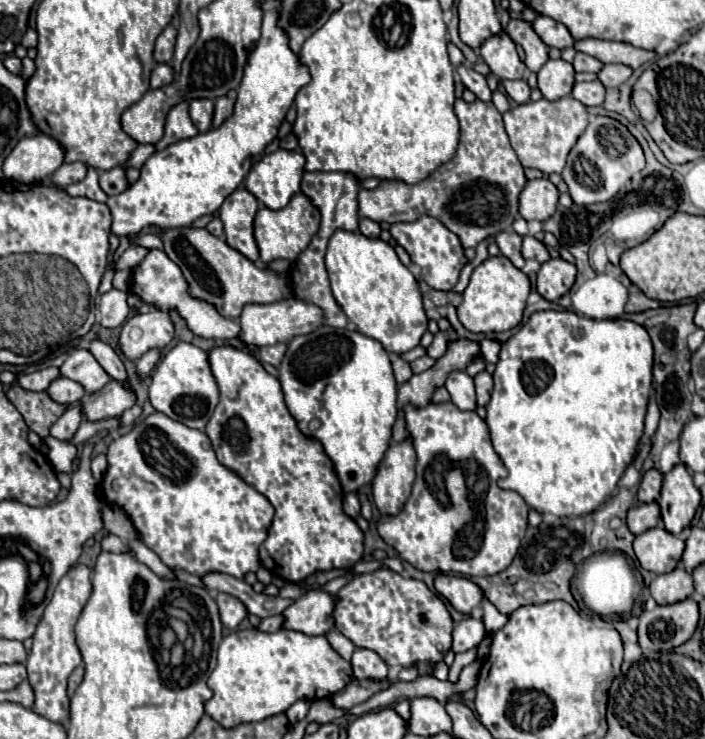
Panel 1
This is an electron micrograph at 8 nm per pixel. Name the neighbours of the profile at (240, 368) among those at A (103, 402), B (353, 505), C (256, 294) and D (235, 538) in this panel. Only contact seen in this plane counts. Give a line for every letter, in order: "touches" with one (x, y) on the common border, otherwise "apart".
A: apart
B: touches (344, 510)
C: apart
D: touches (247, 484)

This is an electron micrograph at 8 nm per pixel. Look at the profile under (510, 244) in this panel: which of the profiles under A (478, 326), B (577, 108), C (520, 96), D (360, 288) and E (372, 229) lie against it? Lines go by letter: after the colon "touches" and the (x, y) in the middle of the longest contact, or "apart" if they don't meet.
A: touches (511, 261)
B: apart
C: apart
D: apart
E: apart

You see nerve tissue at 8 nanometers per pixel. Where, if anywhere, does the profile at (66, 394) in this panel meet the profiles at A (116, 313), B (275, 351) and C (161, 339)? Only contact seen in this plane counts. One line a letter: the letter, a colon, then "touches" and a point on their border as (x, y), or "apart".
A: apart
B: apart
C: apart

